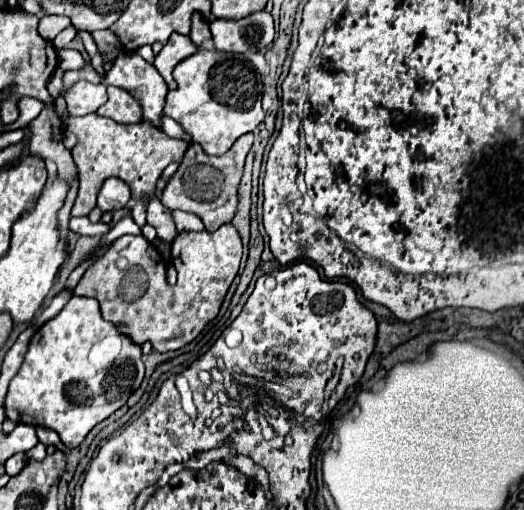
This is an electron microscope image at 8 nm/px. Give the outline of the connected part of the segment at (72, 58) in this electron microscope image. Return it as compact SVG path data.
M61 49L57 51L58 67L63 71L81 70L87 62L80 52L71 49Z

